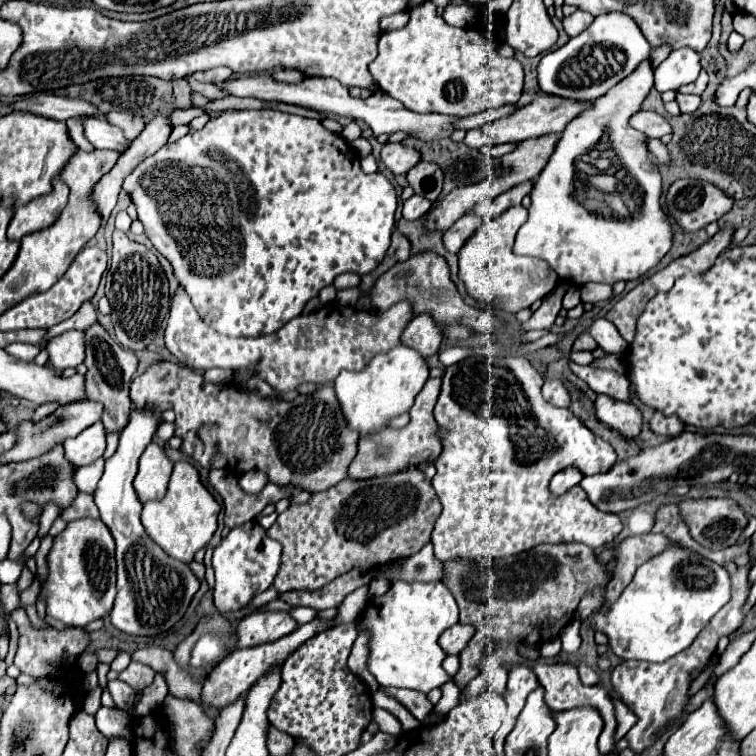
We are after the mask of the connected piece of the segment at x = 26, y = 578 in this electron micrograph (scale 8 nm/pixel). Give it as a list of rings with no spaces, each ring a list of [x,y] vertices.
[[[23,564],[23,570],[21,570],[21,576],[19,576],[19,580],[17,580],[17,590],[19,592],[23,592],[23,590],[27,590],[31,584],[33,584],[33,580],[35,580],[35,574]]]

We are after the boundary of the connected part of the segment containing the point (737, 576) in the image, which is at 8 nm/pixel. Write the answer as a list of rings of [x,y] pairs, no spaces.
[[[739,568],[735,574],[731,574],[733,580],[733,596],[725,608],[713,616],[711,624],[699,632],[699,638],[693,640],[691,648],[685,648],[679,652],[679,656],[673,656],[671,660],[665,660],[661,664],[651,664],[651,662],[641,662],[641,660],[625,660],[621,662],[613,674],[611,674],[611,686],[613,690],[621,696],[621,700],[627,704],[627,708],[637,716],[635,726],[627,732],[627,742],[629,748],[635,754],[643,754],[649,746],[653,746],[663,734],[679,728],[683,720],[687,718],[687,704],[689,704],[689,690],[693,684],[693,672],[701,670],[707,666],[711,656],[717,650],[717,642],[721,636],[729,636],[733,630],[737,630],[743,624],[743,614],[741,614],[741,604],[745,602],[749,594],[749,582],[747,582],[747,572],[749,568]]]

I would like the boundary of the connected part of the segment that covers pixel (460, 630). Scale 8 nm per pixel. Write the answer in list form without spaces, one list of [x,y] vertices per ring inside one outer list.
[[[455,624],[451,628],[447,628],[441,638],[439,638],[439,644],[441,648],[447,652],[447,654],[459,654],[467,642],[471,640],[475,628],[469,628],[469,626],[461,626],[461,624]]]

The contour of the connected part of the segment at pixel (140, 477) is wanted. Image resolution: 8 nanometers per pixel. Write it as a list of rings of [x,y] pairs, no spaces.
[[[151,442],[139,460],[139,470],[133,482],[141,504],[149,500],[161,500],[165,496],[171,470],[173,464],[167,460],[163,448],[157,442]]]

